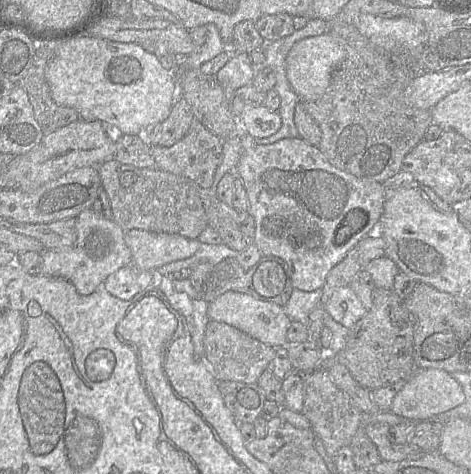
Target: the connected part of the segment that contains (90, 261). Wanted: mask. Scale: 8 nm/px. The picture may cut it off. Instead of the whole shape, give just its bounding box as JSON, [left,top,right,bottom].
[41,208,132,295]

